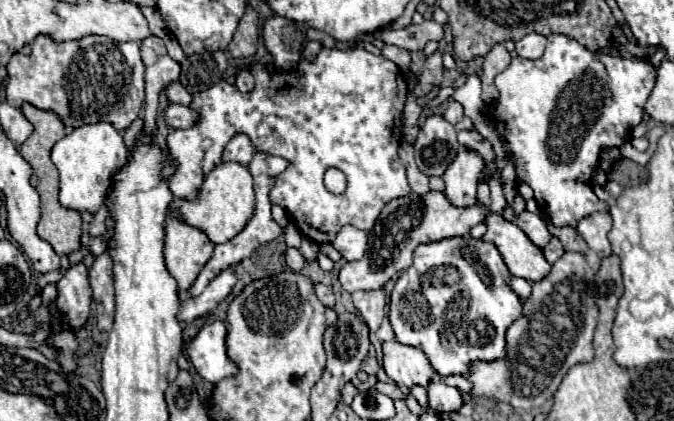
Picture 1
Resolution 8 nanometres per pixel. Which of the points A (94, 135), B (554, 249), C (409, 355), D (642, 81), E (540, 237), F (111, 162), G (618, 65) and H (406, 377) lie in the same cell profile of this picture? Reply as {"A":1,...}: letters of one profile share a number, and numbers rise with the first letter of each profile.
{"A":1,"B":2,"C":3,"D":4,"E":5,"F":1,"G":4,"H":3}

